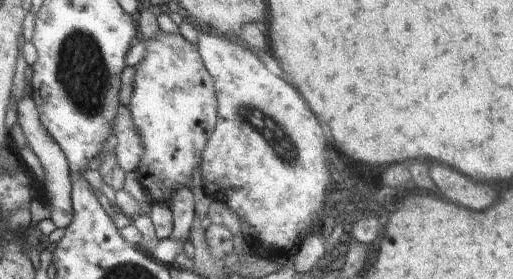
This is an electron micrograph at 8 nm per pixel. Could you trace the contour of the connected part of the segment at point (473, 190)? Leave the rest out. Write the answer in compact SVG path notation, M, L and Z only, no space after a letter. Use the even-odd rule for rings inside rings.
M433 164L429 172L437 188L445 194L445 198L463 204L471 210L485 210L497 198L497 192L489 184L475 184L473 180L455 172L449 166Z

